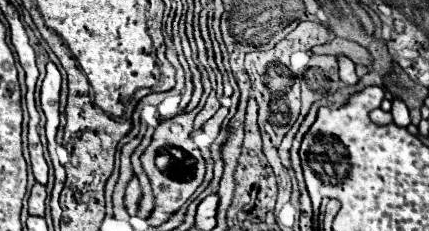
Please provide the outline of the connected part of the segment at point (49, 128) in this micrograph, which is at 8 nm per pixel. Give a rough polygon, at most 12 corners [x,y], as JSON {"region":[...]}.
{"region":[[50,61],[42,83],[40,103],[46,115],[48,145],[58,129],[60,71]]}

